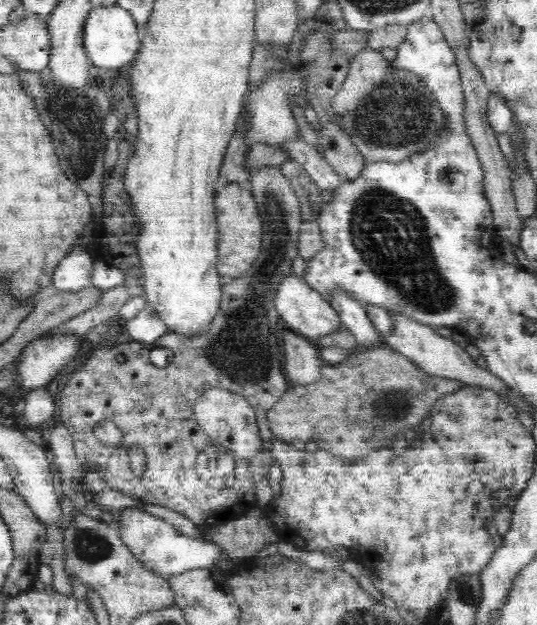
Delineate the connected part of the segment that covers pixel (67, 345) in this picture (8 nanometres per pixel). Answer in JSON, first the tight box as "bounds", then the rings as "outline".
{"bounds":[19,339,81,389],"outline":[[[37,339],[26,344],[19,361],[21,373],[21,389],[41,389],[47,385],[57,371],[73,359],[73,355],[81,348],[81,339]]]}

